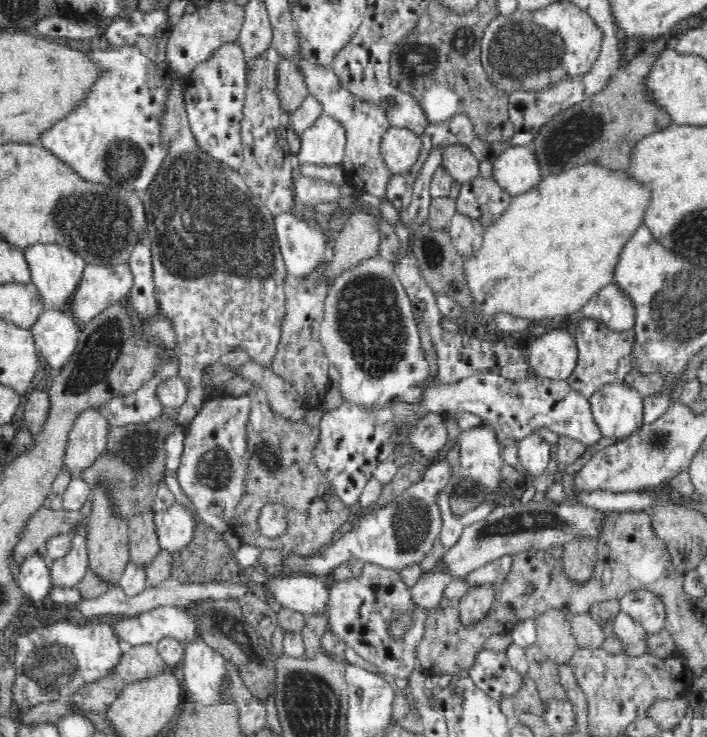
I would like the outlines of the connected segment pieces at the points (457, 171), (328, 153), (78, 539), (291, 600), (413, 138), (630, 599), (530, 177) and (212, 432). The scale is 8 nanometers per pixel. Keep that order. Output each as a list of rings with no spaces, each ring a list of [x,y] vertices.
[[[464,146],[448,147],[441,156],[439,168],[456,184],[462,185],[481,175],[481,163]]]
[[[323,112],[310,128],[301,132],[300,152],[295,157],[295,164],[342,166],[347,146],[347,131],[342,123],[332,115]]]
[[[90,514],[82,516],[69,528],[70,546],[66,554],[50,563],[52,583],[76,587],[89,570],[88,536],[90,536]]]
[[[302,573],[283,575],[268,581],[267,589],[280,602],[303,616],[331,620],[330,593],[325,578]]]
[[[393,127],[383,139],[381,150],[384,161],[393,175],[409,172],[422,155],[424,144],[421,134]]]
[[[647,590],[627,592],[618,599],[620,613],[630,616],[650,635],[665,630],[665,611],[660,599]]]
[[[510,146],[492,160],[493,177],[513,196],[533,190],[543,180],[538,156],[531,146]]]
[[[248,395],[210,397],[185,435],[177,480],[203,522],[215,530],[231,530],[230,520],[242,500],[250,453],[247,449],[247,422],[251,406]]]

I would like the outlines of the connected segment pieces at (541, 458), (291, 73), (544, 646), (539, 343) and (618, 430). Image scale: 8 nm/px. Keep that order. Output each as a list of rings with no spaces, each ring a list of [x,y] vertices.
[[[530,432],[519,440],[519,461],[527,476],[533,478],[545,470],[551,457],[549,446],[550,444],[536,432]]]
[[[282,53],[275,66],[275,97],[280,114],[292,117],[298,110],[310,87],[300,59],[294,54]]]
[[[548,610],[534,619],[537,651],[556,665],[569,665],[579,649],[571,632],[571,624],[565,612]]]
[[[554,330],[534,339],[528,354],[531,375],[562,381],[574,372],[579,350],[574,336],[567,331]]]
[[[628,384],[603,386],[589,401],[603,436],[621,439],[638,430],[644,423],[645,399]]]

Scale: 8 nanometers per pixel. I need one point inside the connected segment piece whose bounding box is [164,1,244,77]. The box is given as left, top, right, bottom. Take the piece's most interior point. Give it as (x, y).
(194, 35)

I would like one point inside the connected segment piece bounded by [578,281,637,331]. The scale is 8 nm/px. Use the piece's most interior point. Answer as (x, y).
(611, 304)

